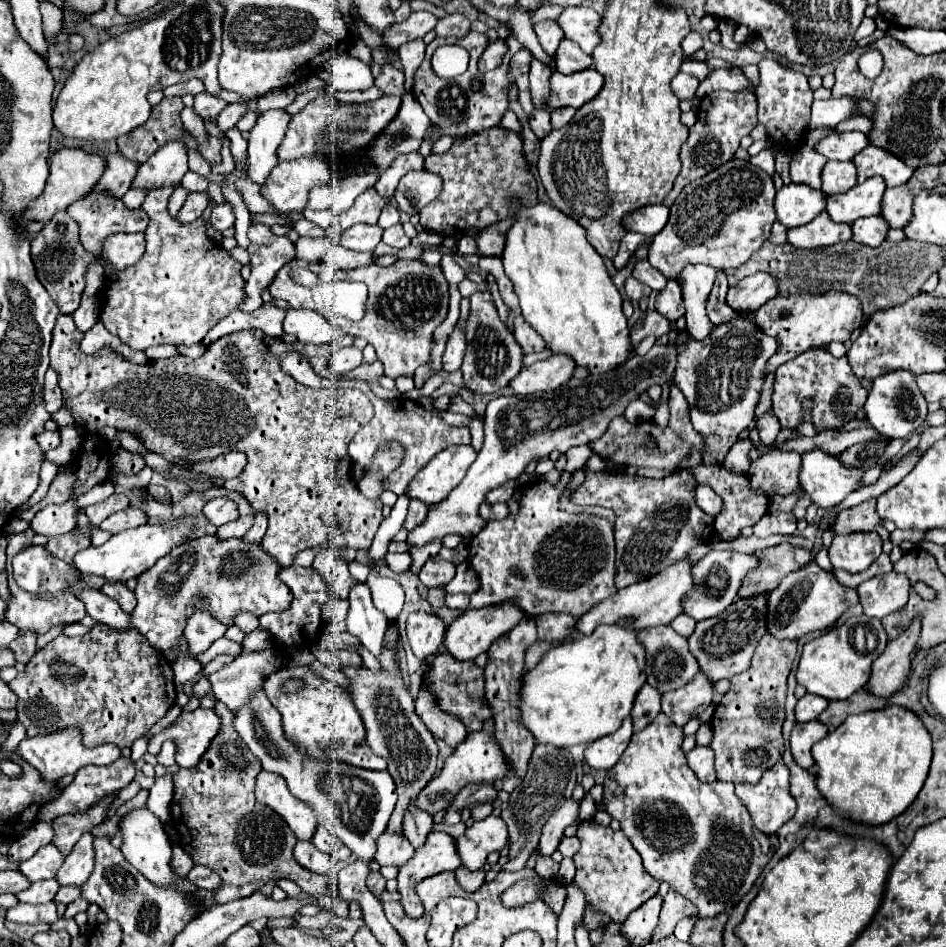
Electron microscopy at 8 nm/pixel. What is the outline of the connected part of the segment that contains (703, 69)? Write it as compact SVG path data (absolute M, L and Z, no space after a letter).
M687 59L683 61L680 71L694 75L701 82L711 69L712 67L703 62Z

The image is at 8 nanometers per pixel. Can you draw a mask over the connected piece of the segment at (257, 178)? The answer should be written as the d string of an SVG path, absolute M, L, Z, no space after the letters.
M267 110L259 114L249 132L249 176L253 182L263 184L263 178L279 164L277 146L287 132L289 120L291 114L285 110Z

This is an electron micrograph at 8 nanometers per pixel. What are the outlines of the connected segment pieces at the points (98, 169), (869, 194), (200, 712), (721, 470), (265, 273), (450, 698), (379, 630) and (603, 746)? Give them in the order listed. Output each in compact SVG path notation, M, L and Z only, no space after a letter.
M63 148L59 152L55 152L49 158L49 178L47 178L47 186L43 190L43 194L31 202L27 214L23 218L29 220L41 220L41 222L49 222L53 218L53 214L57 214L59 210L65 210L69 204L73 204L75 200L83 198L93 186L95 182L99 182L99 178L105 172L105 160L97 154L85 152L85 150L77 150L77 148Z
M871 178L843 194L827 196L825 210L833 222L843 224L851 224L863 216L877 216L883 192L885 192L883 178Z
M197 708L193 712L181 712L181 716L169 724L163 732L149 740L147 752L157 756L163 740L171 740L175 744L175 762L181 768L191 768L207 750L211 738L219 730L219 716L213 710Z
M723 464L721 466L693 466L689 468L693 478L697 480L697 484L707 484L715 490L717 496L721 496L723 500L723 508L719 512L719 516L715 518L715 536L719 540L735 540L741 536L741 530L745 526L755 526L761 516L767 512L769 508L769 498L763 494L761 488L751 488L749 476L747 474L735 474L731 470L727 470Z
M251 224L249 228L249 256L251 256L251 278L247 280L245 302L239 304L239 310L253 312L261 300L261 290L275 280L275 274L281 266L295 258L295 246L286 236L271 234L265 224Z
M439 652L429 664L429 672L425 676L425 682L433 696L439 702L439 708L455 718L459 718L467 732L477 732L483 726L483 720L491 718L491 708L487 706L483 698L483 668L479 668L473 660L471 662L455 662L451 654Z
M357 584L349 594L349 614L347 614L347 632L359 638L359 642L371 650L375 656L381 654L383 634L389 626L389 620L383 612L373 606L371 592L365 584Z
M627 716L621 724L621 728L615 734L609 734L607 738L599 738L599 742L591 742L585 750L585 762L593 770L609 770L617 764L623 750L627 748L633 734L631 716Z

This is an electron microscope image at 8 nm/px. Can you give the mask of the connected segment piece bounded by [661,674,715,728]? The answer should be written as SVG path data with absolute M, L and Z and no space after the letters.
M695 674L685 686L665 692L661 702L661 712L671 718L671 722L683 728L693 716L701 714L713 700L715 690L703 674Z

